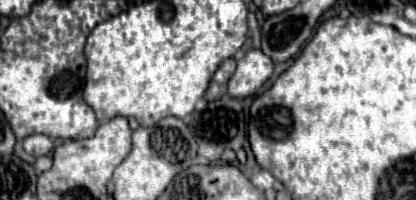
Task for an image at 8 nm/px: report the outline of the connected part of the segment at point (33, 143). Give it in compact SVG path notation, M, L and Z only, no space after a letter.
M33 134L33 136L27 136L23 142L23 150L27 154L33 154L33 156L45 156L53 150L53 140L49 136L43 136L43 134Z

